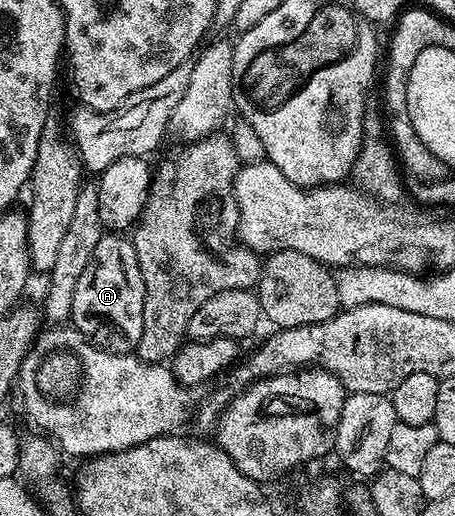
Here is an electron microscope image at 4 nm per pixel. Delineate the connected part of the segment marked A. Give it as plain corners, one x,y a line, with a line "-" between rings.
106,233
94,245
94,253
78,277
72,302
71,326
91,337
105,351
119,355
135,352
142,337
144,282
138,265
138,253
131,238
120,233

